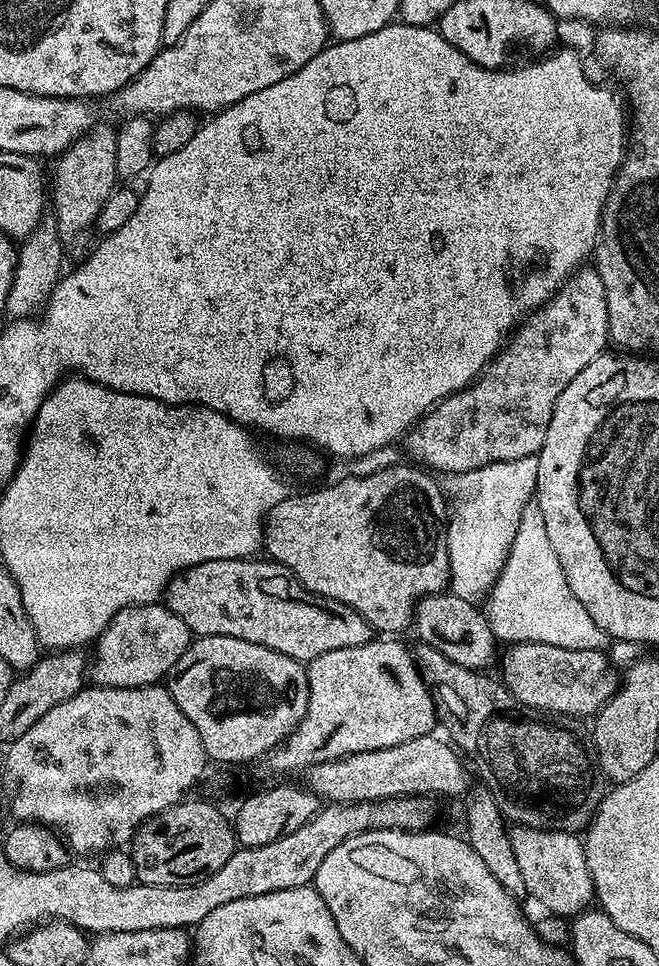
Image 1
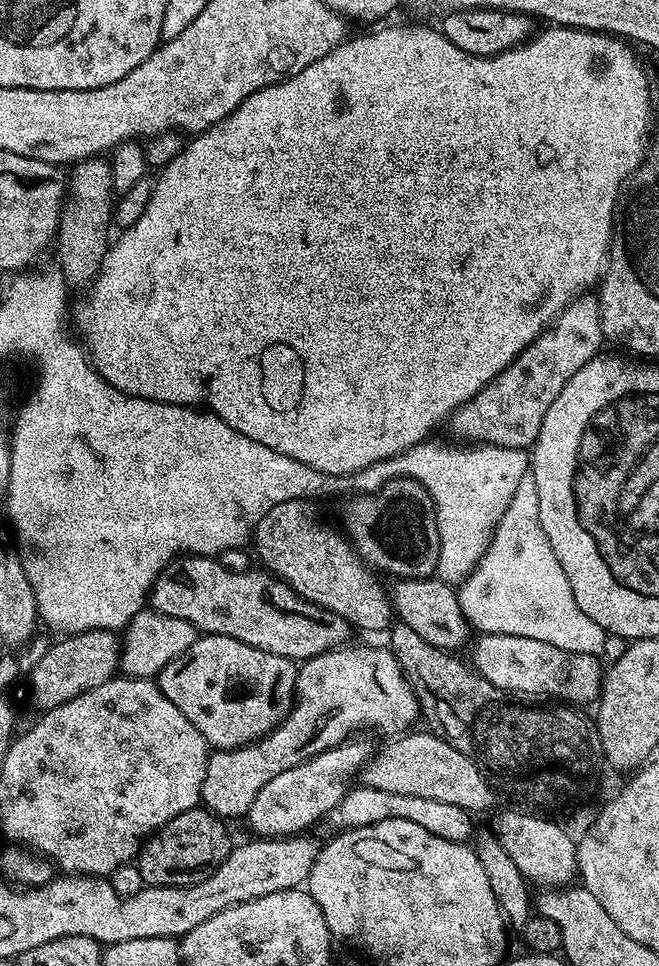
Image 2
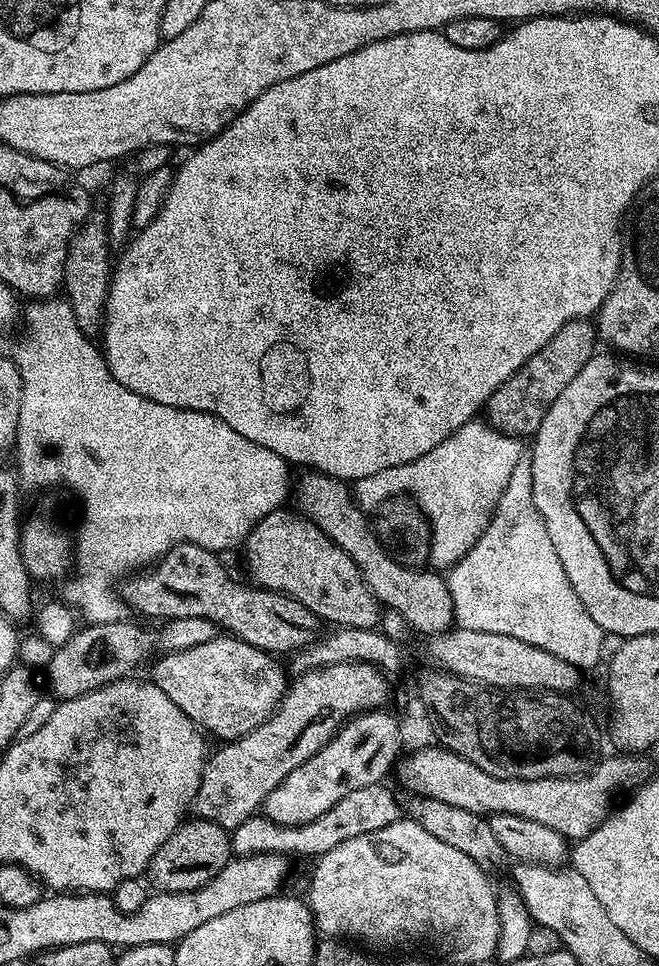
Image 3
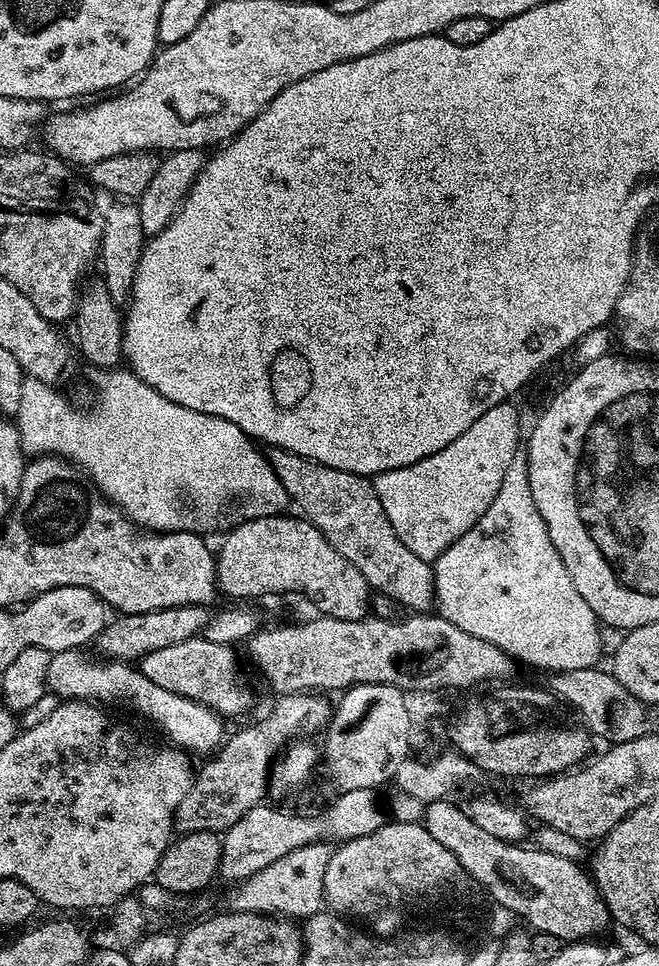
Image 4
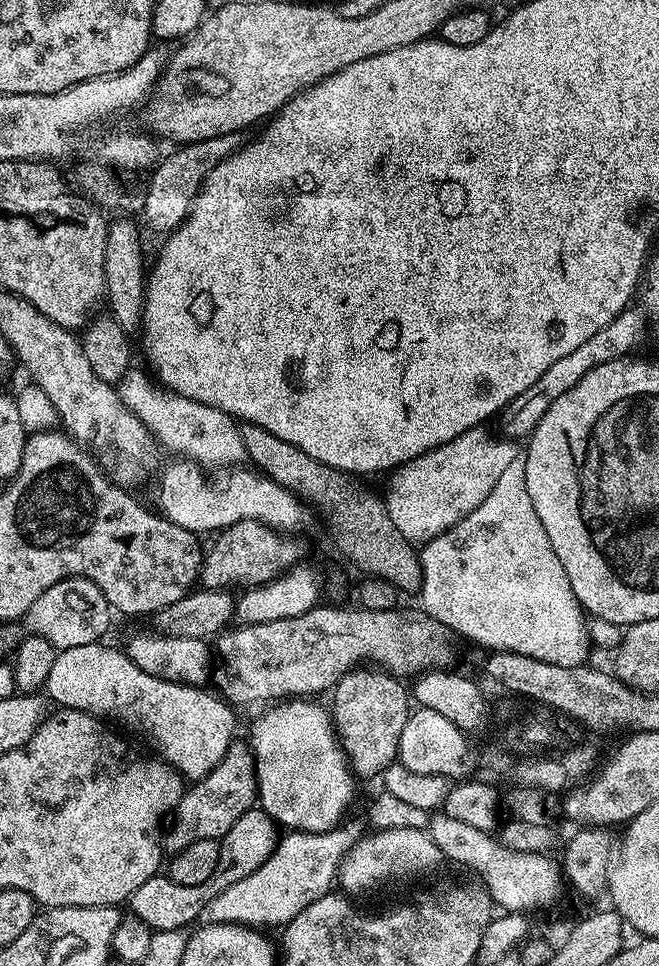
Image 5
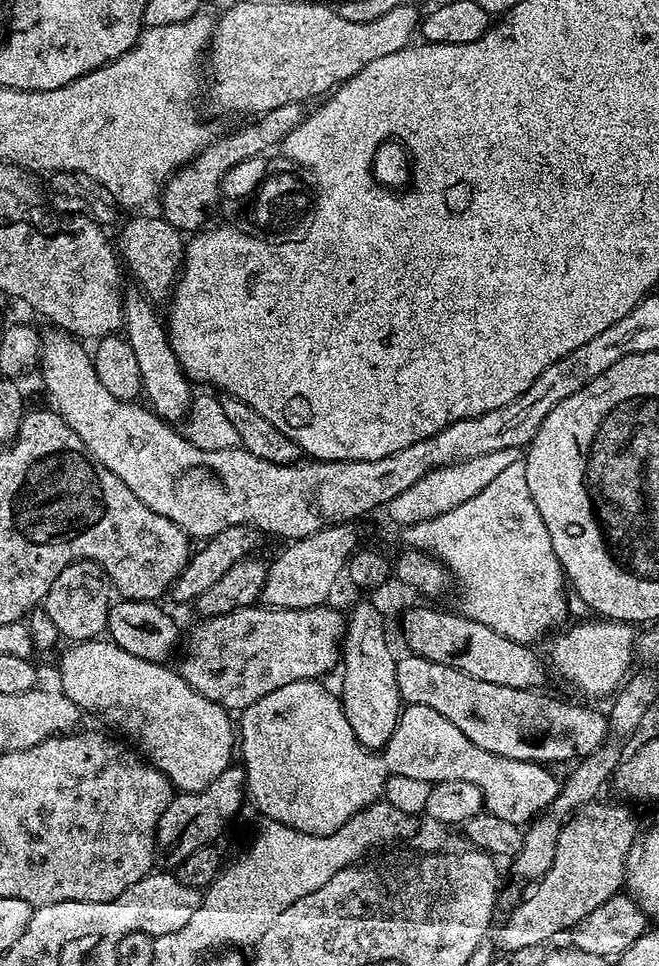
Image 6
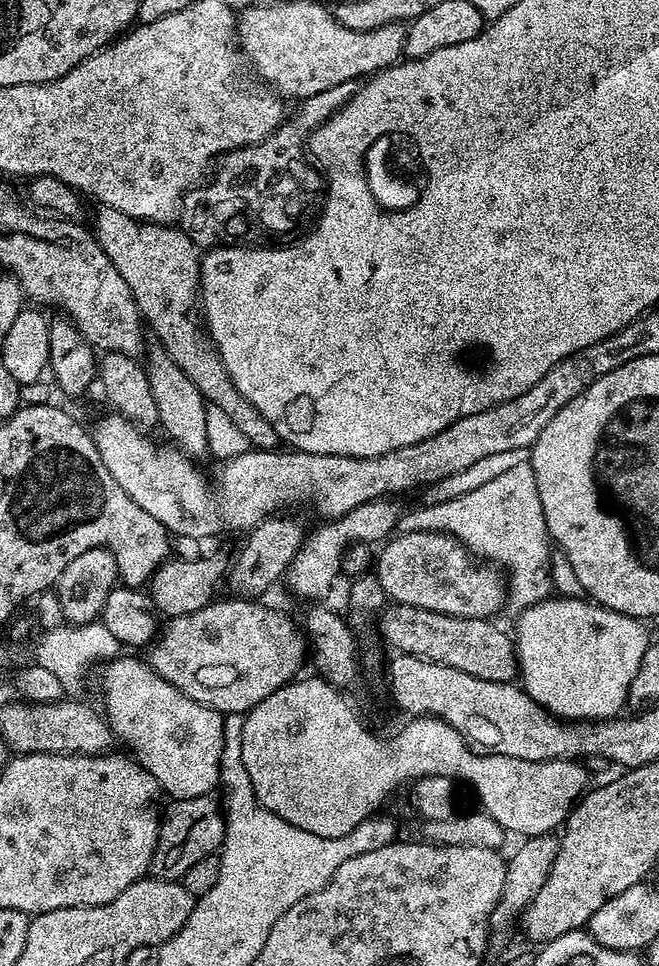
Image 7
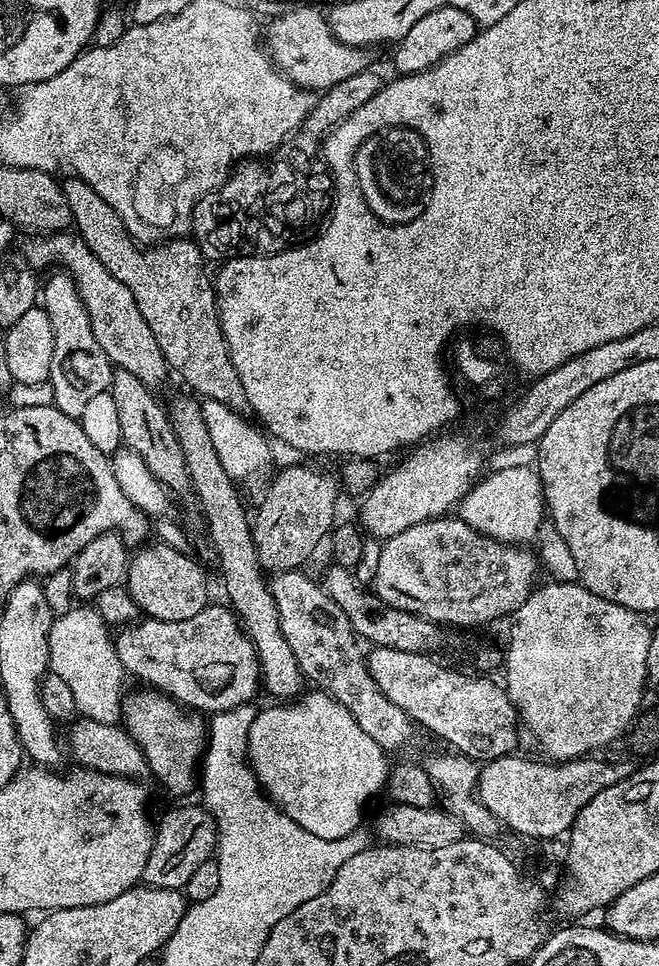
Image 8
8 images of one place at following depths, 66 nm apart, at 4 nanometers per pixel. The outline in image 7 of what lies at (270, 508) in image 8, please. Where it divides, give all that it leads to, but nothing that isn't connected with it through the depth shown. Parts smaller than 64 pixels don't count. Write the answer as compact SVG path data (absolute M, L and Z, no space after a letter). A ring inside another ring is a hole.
M288 514L270 516L257 528L247 533L248 541L240 548L236 561L230 564L226 572L226 585L233 597L260 598L260 595L288 571L290 562L298 554L298 550L306 539L306 529L296 520L291 520Z

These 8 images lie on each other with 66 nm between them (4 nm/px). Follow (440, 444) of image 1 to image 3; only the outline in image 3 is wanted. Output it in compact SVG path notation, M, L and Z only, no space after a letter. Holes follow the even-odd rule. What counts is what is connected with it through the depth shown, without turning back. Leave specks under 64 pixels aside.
M577 318L566 322L562 330L538 354L534 354L516 373L488 400L486 420L492 427L508 436L517 438L535 437L536 431L542 426L542 418L546 418L546 410L554 406L554 398L570 386L574 374L586 366L586 362L597 351L598 328L591 319Z

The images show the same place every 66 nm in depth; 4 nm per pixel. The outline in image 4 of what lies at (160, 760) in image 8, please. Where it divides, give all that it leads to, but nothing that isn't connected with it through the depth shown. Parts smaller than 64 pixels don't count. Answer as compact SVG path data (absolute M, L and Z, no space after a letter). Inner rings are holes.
M81 649L60 651L53 653L50 669L47 675L48 689L52 694L56 694L62 700L83 700L106 704L104 702L128 702L136 706L137 710L142 712L146 717L154 720L158 725L162 726L164 733L168 734L173 745L179 746L181 749L187 750L189 753L208 752L204 754L215 753L225 739L226 731L224 732L225 724L223 719L217 716L216 713L209 710L206 705L196 703L193 699L188 699L185 696L174 694L173 691L165 690L162 686L157 686L154 682L150 682L138 668L126 663L125 661L98 661L90 660Z

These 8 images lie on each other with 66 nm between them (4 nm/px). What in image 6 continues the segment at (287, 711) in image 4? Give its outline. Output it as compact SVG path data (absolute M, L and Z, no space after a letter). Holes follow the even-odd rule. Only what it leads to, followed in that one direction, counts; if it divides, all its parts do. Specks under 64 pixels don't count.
M229 766L201 792L173 795L156 824L155 863L174 870L183 860L190 858L194 850L215 845L215 840L224 832L224 823L239 810L243 800L246 800L245 772L240 766Z

